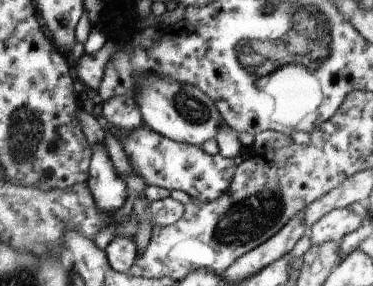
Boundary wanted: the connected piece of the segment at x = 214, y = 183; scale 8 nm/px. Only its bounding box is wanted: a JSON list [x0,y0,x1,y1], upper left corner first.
[104,124,246,202]

